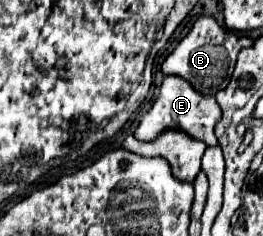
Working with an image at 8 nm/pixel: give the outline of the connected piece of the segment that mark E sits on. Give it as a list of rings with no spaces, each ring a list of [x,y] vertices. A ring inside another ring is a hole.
[[[164,76],[162,86],[160,86],[160,96],[156,98],[152,110],[138,124],[136,136],[140,140],[154,140],[154,136],[158,136],[158,132],[162,132],[166,128],[178,128],[198,140],[204,140],[208,146],[214,146],[218,142],[218,138],[214,134],[214,124],[216,124],[218,116],[220,116],[220,108],[212,94],[208,96],[208,94],[198,92],[182,76]]]

